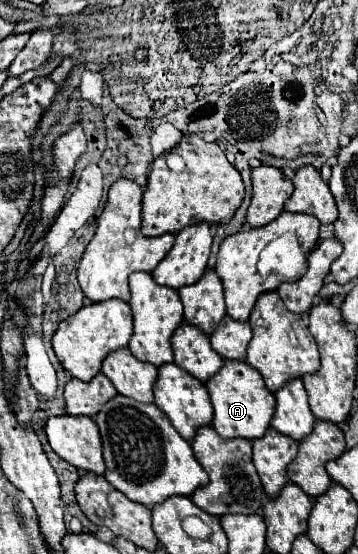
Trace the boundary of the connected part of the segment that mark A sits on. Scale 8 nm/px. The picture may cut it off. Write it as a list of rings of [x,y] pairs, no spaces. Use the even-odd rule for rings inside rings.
[[[223,361],[219,373],[215,373],[205,385],[215,409],[211,425],[223,439],[255,439],[265,435],[275,411],[275,395],[265,389],[267,385],[255,367],[247,365],[245,361]]]

